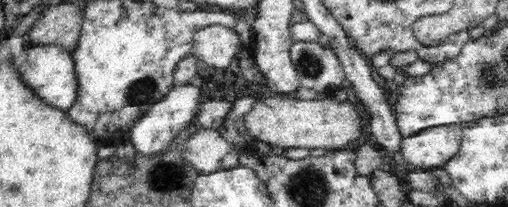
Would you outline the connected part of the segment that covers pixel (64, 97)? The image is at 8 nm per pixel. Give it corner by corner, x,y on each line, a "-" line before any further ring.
32,45
28,48
27,53
27,60
21,65
21,71
25,75
25,81
30,83
31,87
34,87
47,100
49,105
70,110
79,99
80,90
74,53
56,45

